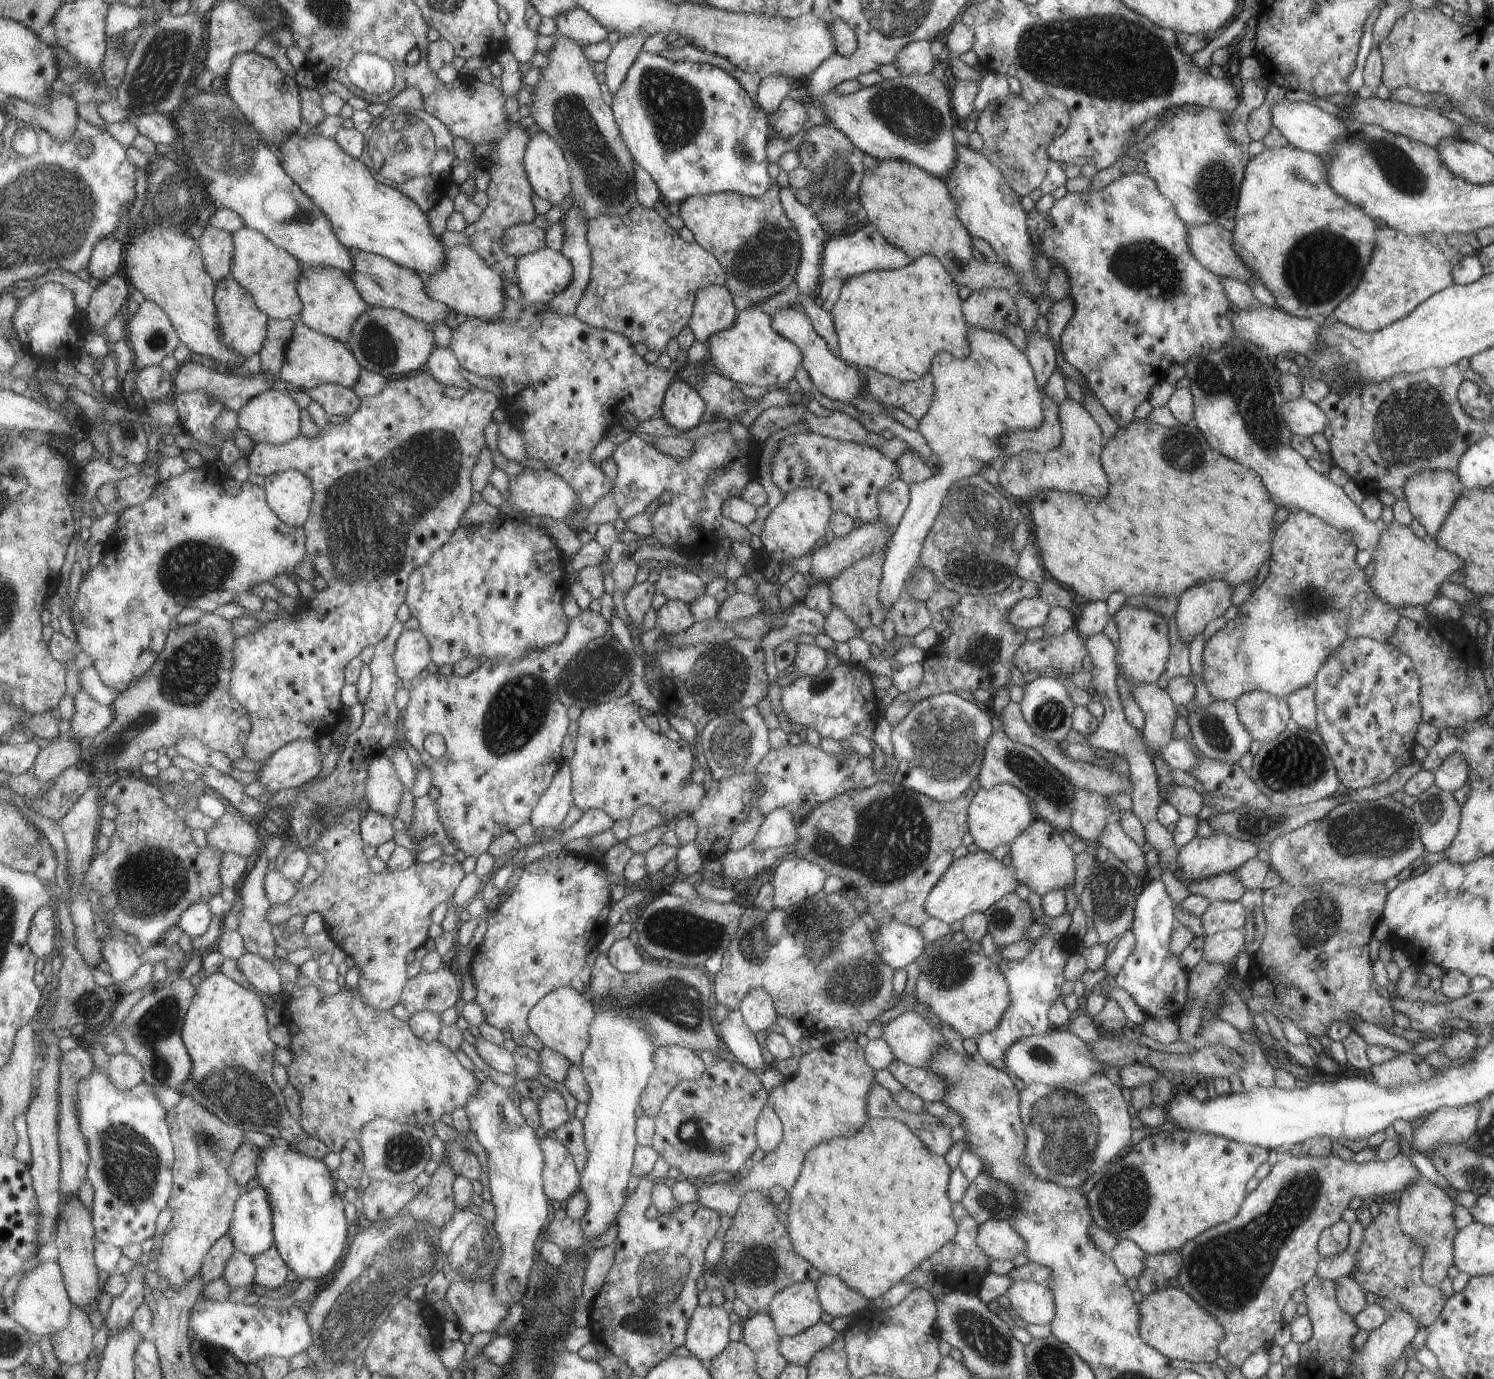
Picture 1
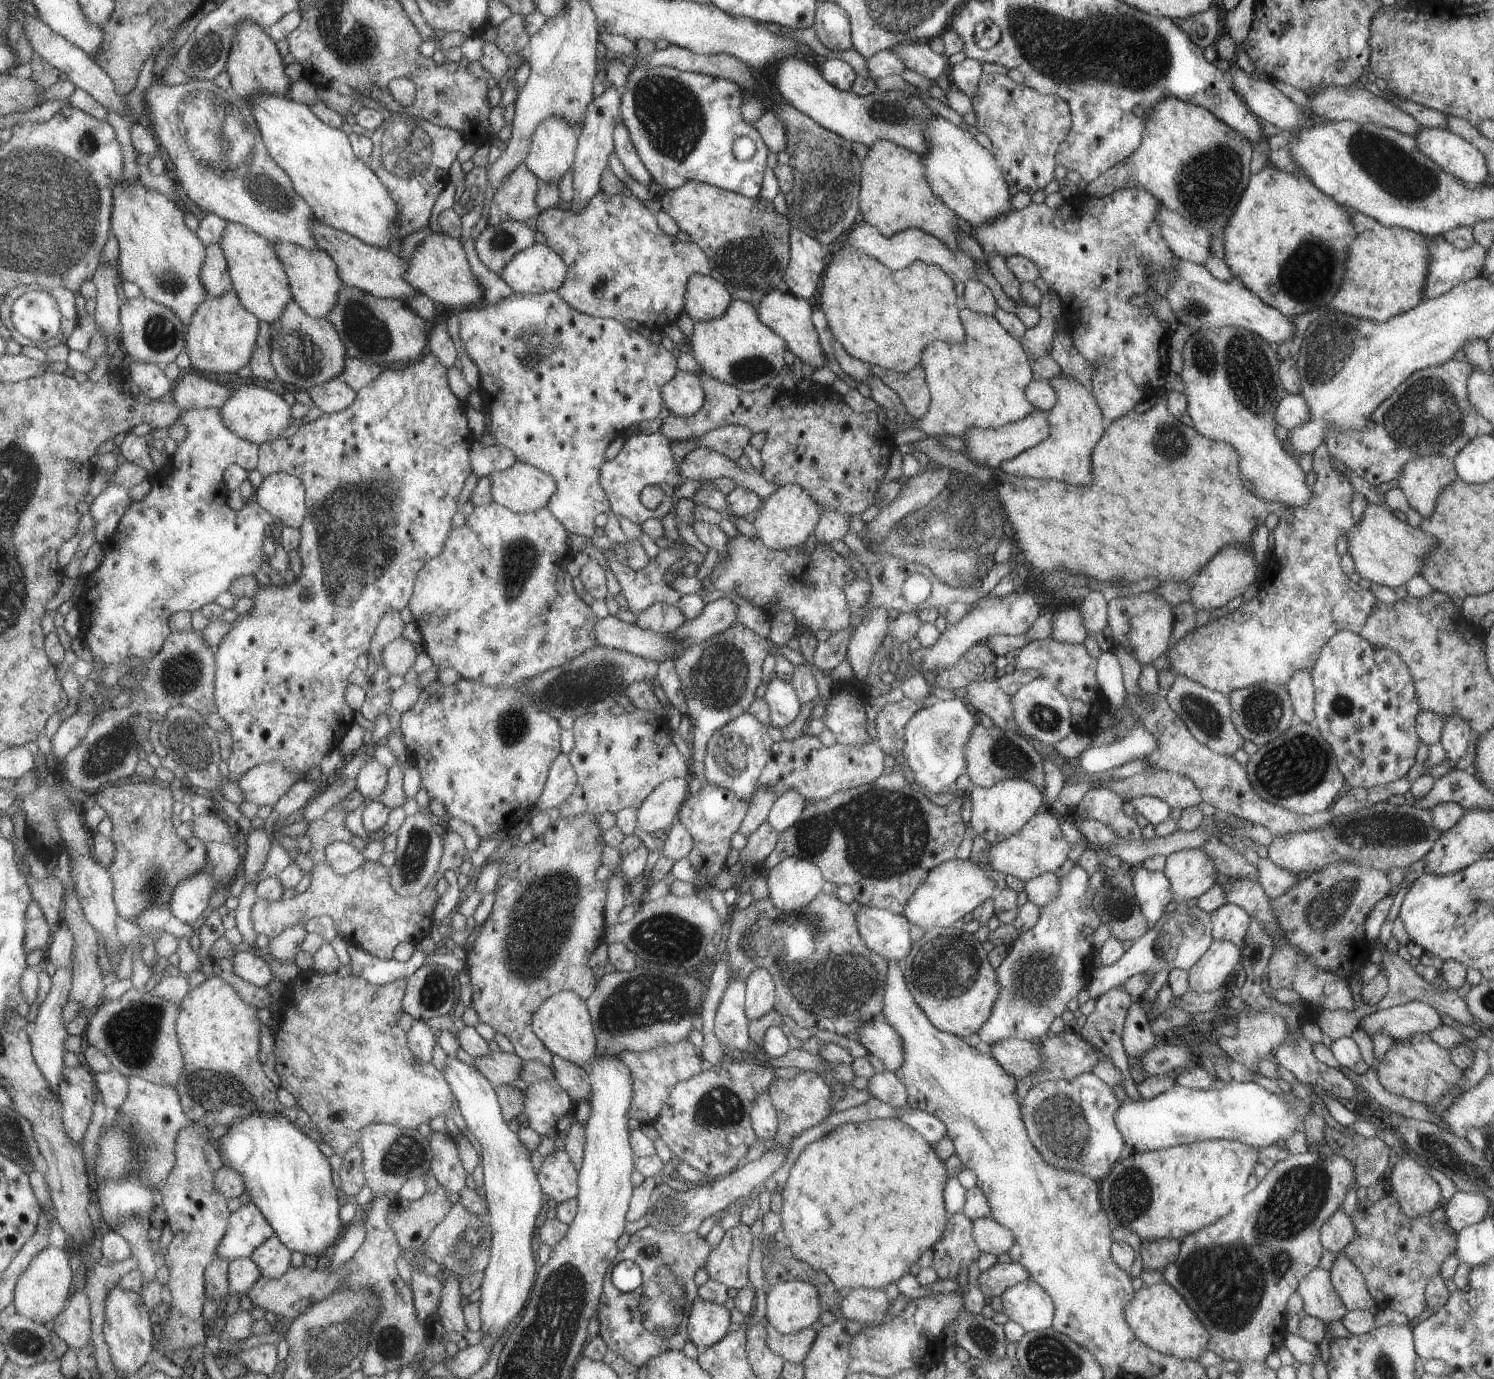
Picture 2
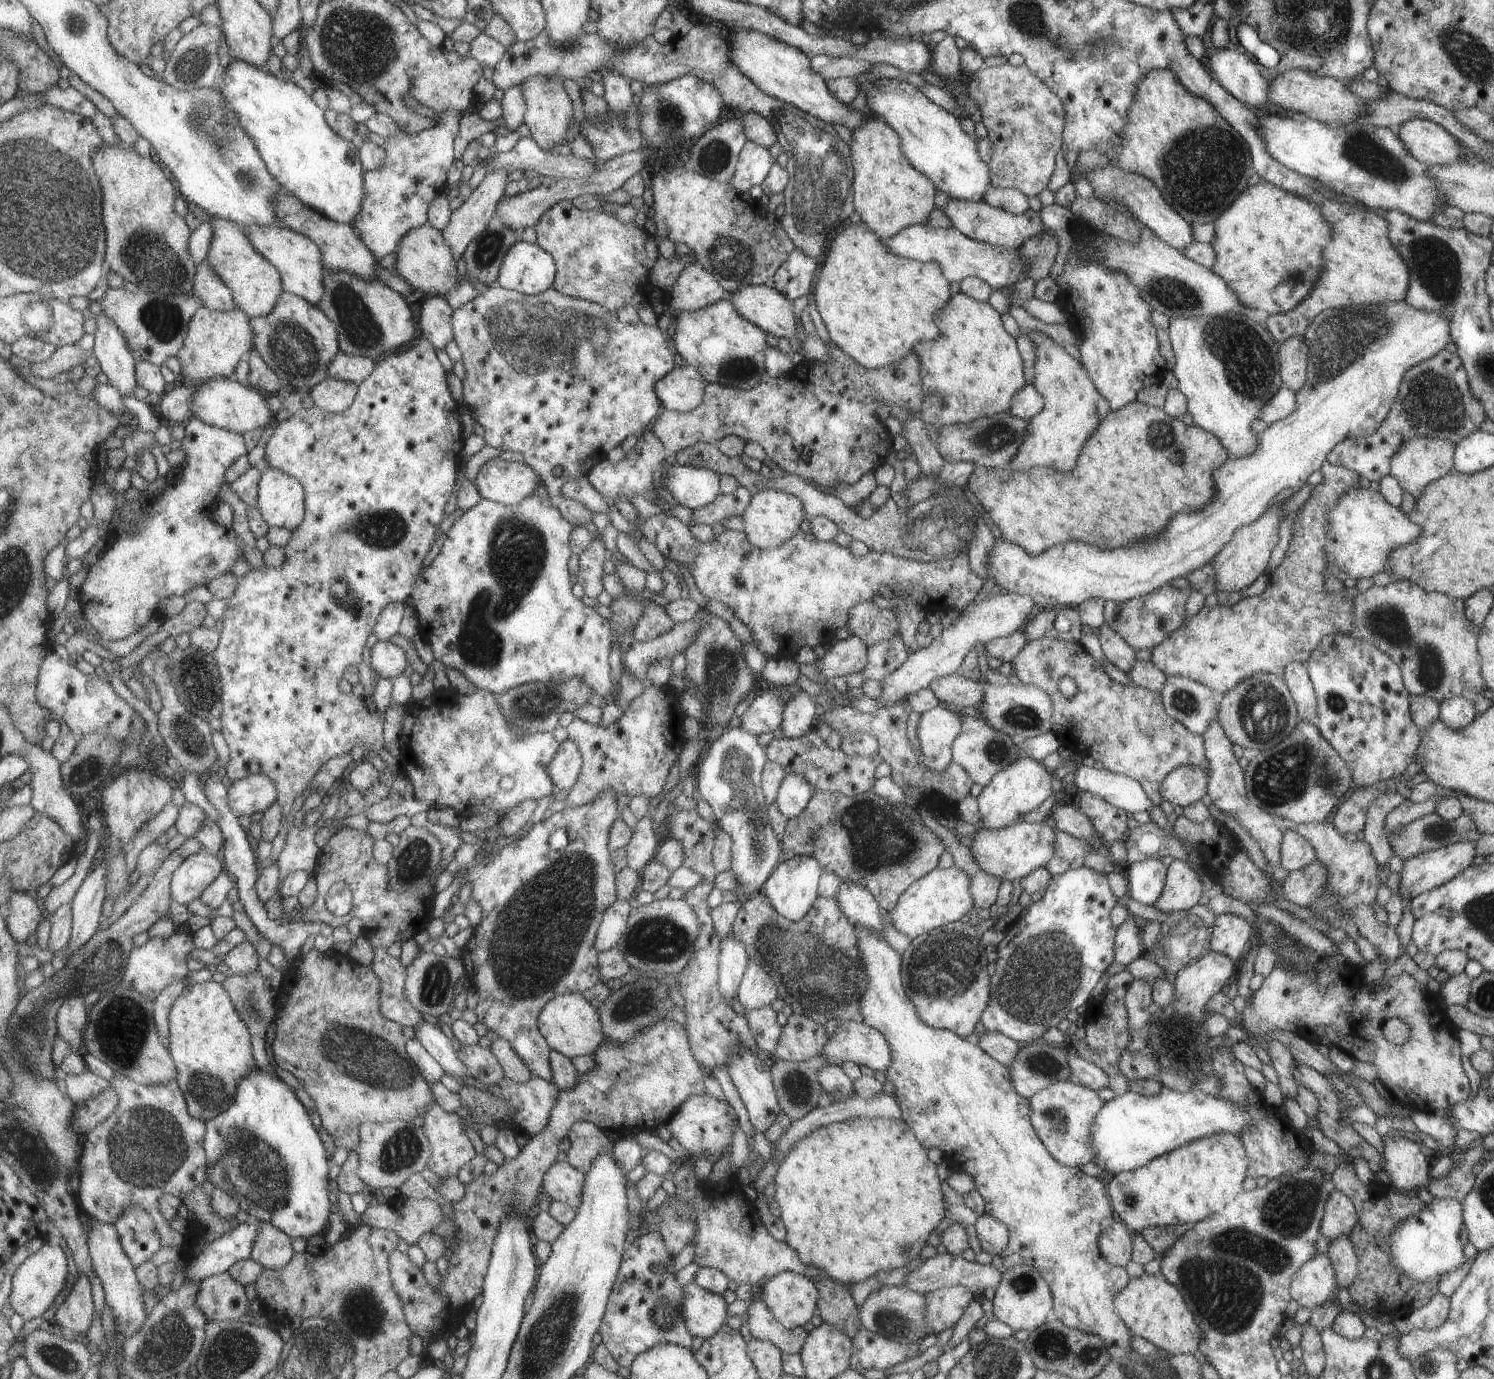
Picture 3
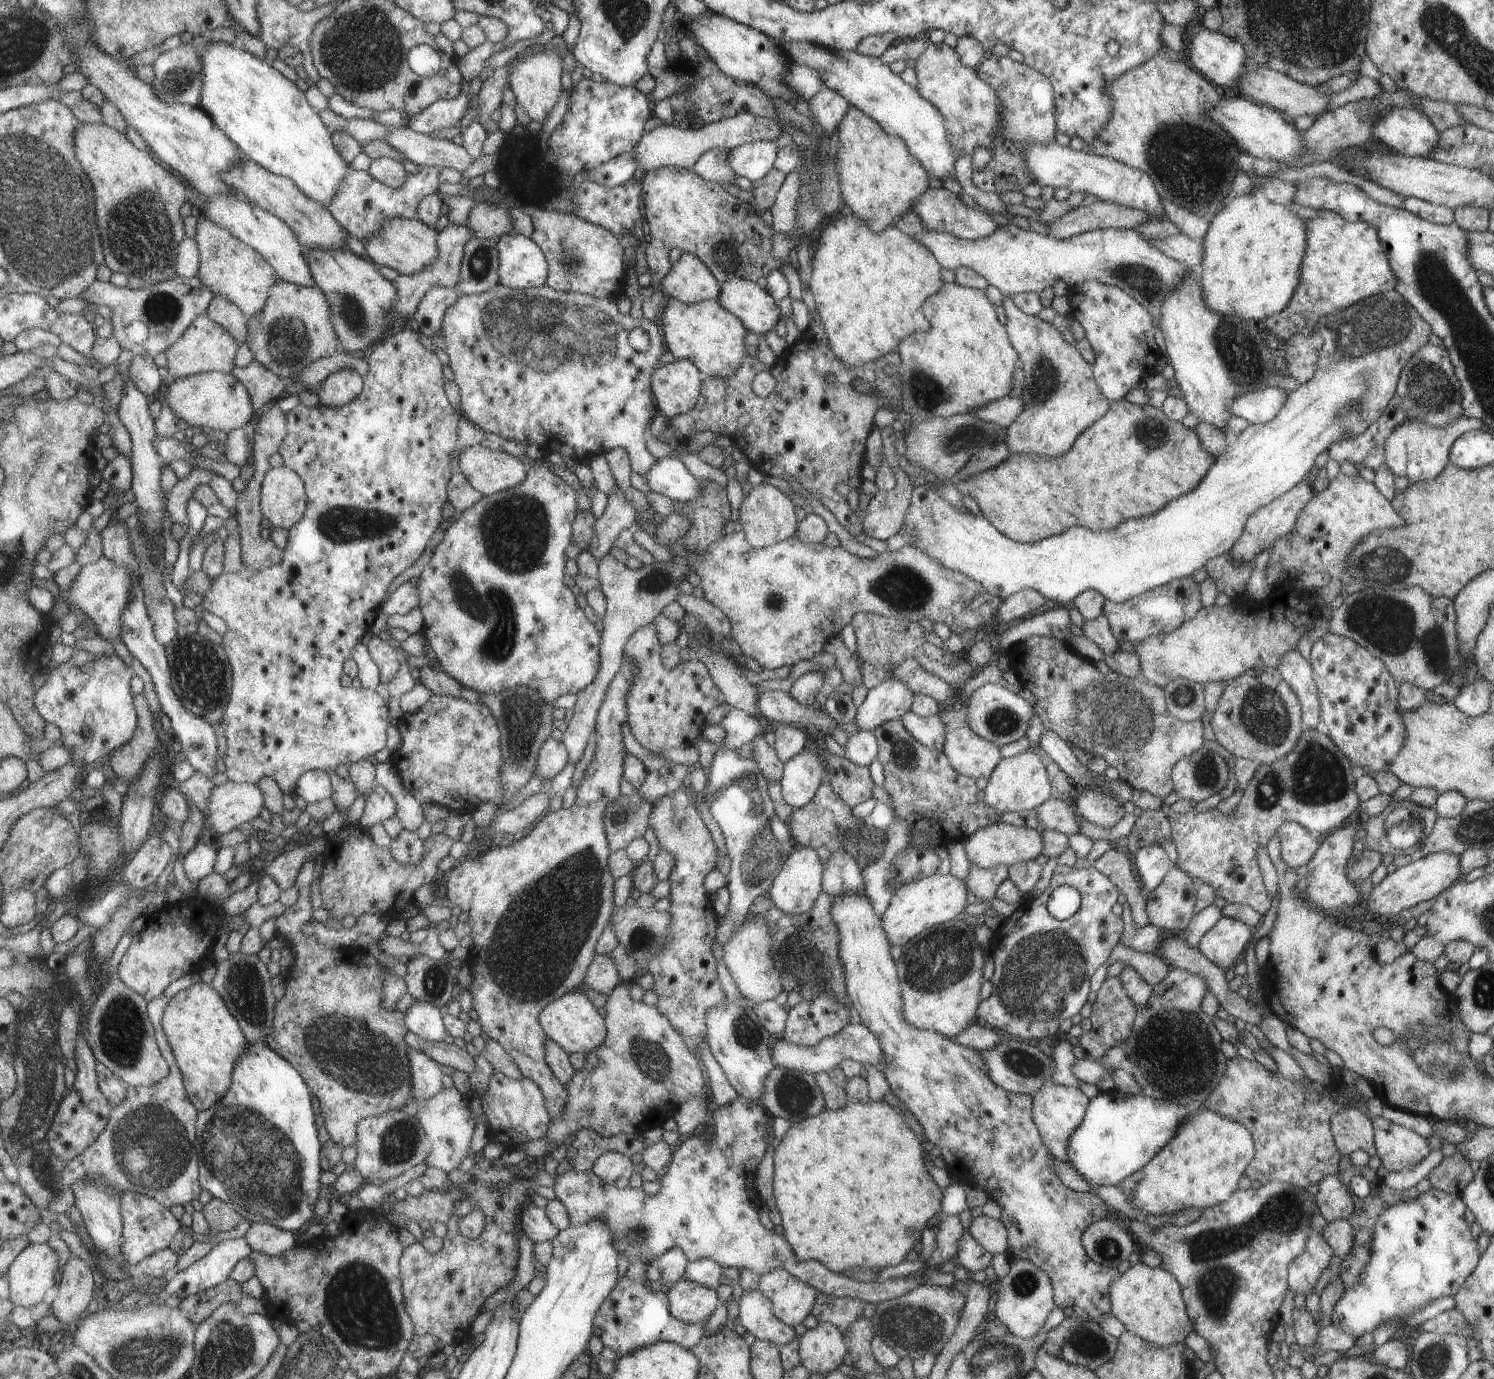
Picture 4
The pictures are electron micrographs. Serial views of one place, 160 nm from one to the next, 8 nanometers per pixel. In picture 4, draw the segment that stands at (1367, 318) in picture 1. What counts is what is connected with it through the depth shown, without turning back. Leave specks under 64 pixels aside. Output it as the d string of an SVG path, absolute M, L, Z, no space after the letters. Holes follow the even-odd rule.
M1291 202L1287 208L1303 218L1305 232L1308 233L1308 247L1301 260L1299 286L1283 310L1267 316L1260 323L1266 331L1284 341L1293 334L1312 335L1312 328L1316 327L1322 315L1343 310L1351 304L1396 287L1396 276L1373 224L1344 221L1339 213L1297 206Z

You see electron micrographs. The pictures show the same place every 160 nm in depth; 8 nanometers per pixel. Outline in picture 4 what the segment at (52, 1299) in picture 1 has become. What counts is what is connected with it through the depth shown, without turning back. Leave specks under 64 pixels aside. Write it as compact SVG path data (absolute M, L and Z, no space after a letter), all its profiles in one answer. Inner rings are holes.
M46 1243L30 1244L28 1248L25 1248L7 1272L13 1303L19 1307L29 1308L43 1302L42 1300L45 1298L45 1294L49 1292L49 1288L53 1288L59 1279L57 1274L62 1272L58 1263L59 1258L56 1252Z

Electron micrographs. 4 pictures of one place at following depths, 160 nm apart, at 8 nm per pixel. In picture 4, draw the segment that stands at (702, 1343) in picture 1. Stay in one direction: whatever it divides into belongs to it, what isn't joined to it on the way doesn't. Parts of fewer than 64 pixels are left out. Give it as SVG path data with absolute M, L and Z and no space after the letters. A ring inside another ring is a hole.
M680 1279L666 1294L669 1313L685 1324L703 1326L717 1307L715 1292L695 1282Z

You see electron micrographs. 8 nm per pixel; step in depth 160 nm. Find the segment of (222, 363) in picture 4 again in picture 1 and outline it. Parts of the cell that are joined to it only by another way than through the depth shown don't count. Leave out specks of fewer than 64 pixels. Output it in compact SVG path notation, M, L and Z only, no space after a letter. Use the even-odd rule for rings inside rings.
M229 275L217 283L218 287L214 299L222 341L244 359L260 353L268 335L270 316L260 309L256 298L249 292L249 289L235 279L234 276Z

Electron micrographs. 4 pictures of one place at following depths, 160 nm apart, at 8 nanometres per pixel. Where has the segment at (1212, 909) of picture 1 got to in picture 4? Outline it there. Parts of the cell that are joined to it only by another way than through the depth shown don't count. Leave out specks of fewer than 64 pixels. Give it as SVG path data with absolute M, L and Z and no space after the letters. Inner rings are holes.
M1222 917L1197 942L1197 950L1217 968L1231 970L1231 964L1251 938L1251 928L1241 920Z

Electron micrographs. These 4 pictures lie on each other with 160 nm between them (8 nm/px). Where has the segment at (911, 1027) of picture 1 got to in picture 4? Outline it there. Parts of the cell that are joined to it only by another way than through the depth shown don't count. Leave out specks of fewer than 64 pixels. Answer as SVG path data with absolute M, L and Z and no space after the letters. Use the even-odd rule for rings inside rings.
M847 1024L839 1032L827 1036L813 1046L797 1046L783 1039L774 1040L770 1046L773 1064L781 1068L795 1068L803 1072L818 1074L839 1066L843 1060L853 1060L862 1066L877 1066L883 1063L884 1052L880 1041L862 1024Z

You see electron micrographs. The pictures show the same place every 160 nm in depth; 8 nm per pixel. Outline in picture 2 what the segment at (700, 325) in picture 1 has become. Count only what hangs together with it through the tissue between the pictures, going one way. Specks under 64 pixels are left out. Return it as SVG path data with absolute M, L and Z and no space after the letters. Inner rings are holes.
M709 275L688 276L684 292L684 312L695 324L721 316L731 304L731 296L724 285Z

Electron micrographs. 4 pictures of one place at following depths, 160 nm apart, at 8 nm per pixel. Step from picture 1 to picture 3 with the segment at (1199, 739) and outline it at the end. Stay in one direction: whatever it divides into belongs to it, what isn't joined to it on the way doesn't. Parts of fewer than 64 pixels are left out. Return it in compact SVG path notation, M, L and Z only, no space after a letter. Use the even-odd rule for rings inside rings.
M1168 676L1158 690L1164 711L1180 721L1189 732L1201 735L1206 726L1216 720L1221 693L1212 691L1187 676Z

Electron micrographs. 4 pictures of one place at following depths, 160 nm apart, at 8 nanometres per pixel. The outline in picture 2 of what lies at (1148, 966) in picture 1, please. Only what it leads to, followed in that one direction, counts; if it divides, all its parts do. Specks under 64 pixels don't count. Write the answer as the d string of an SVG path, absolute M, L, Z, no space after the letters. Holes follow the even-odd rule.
M1138 866L1132 877L1132 887L1134 899L1149 930L1163 915L1163 908L1172 900L1169 881L1161 871L1149 871Z

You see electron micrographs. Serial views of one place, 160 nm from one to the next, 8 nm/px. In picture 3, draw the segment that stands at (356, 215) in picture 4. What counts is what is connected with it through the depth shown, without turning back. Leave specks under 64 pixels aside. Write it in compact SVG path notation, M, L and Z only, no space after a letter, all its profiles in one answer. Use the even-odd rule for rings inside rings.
M447 111L440 116L437 124L420 133L411 135L407 134L405 130L397 130L389 139L385 139L387 142L385 150L388 152L387 162L380 169L366 171L364 174L366 193L355 224L355 229L359 232L360 237L375 253L377 259L395 253L400 240L410 230L428 223L429 206L447 185L449 168L455 162L455 138L461 130L462 120L462 116L457 111Z

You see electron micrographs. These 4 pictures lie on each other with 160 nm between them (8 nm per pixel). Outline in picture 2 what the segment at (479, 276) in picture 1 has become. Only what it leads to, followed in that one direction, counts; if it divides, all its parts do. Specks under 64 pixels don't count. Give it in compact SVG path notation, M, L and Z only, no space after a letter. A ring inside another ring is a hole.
M430 232L416 247L409 264L404 274L405 280L412 284L419 293L426 294L433 301L443 306L449 305L455 308L461 306L464 309L480 306L483 303L483 288L471 270L463 244L454 236Z

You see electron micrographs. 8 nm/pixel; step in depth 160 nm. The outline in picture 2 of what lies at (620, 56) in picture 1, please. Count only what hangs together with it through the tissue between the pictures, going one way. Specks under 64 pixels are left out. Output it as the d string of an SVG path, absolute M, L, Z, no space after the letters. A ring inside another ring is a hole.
M611 85L605 92L593 99L586 112L584 128L579 134L579 147L576 152L576 159L573 166L573 204L569 206L572 213L581 212L587 203L599 192L601 174L607 170L607 158L611 152L615 152L614 132L621 117L623 90Z

